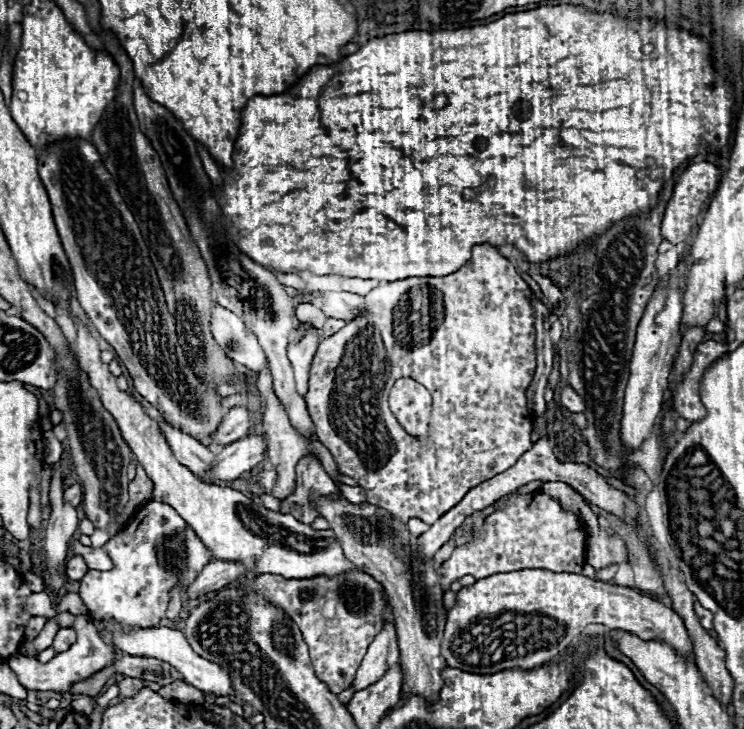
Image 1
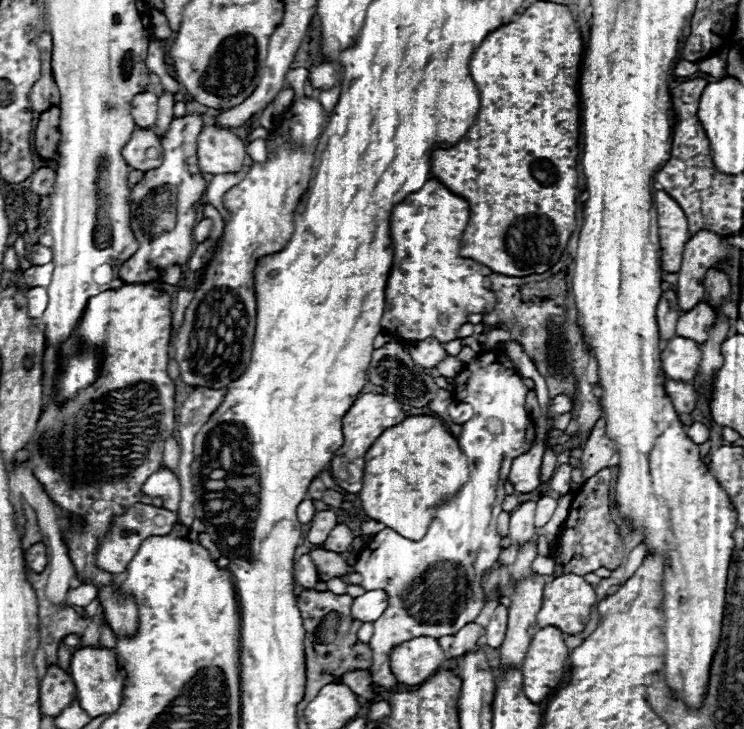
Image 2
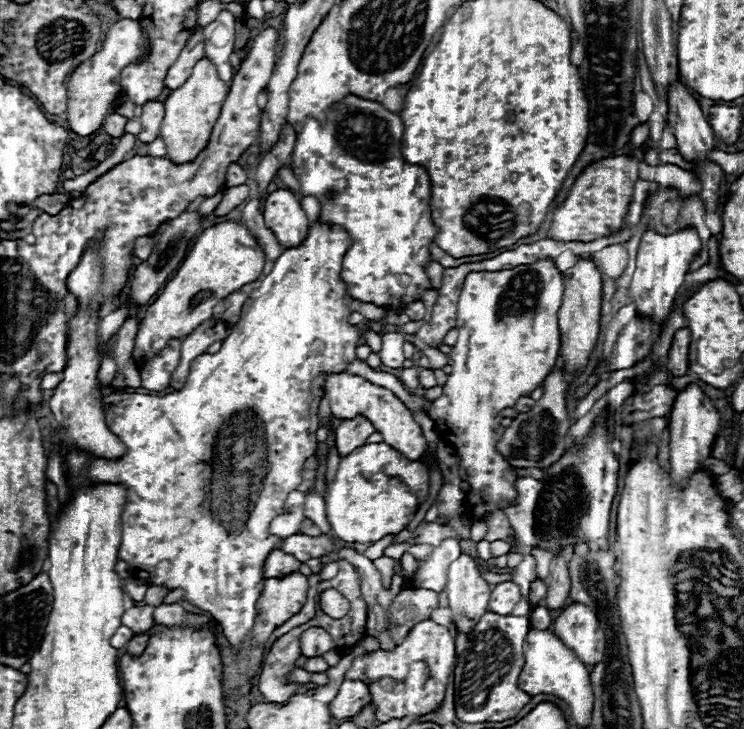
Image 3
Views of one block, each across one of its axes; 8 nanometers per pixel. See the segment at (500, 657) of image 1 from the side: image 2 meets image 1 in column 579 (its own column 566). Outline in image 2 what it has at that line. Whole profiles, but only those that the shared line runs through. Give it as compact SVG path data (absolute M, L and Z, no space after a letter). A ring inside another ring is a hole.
M562 574L554 578L552 582L544 584L544 594L542 594L542 608L538 612L536 626L546 628L546 626L556 626L562 634L578 634L584 630L584 626L590 620L590 612L596 604L596 594L594 586L584 582L582 576L576 574Z

